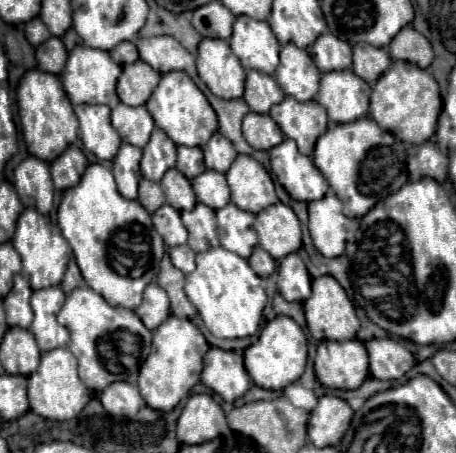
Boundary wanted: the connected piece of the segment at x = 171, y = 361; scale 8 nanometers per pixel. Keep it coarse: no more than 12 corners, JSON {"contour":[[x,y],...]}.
{"contour":[[188,318],[154,330],[138,388],[170,412],[200,380],[206,338]]}

